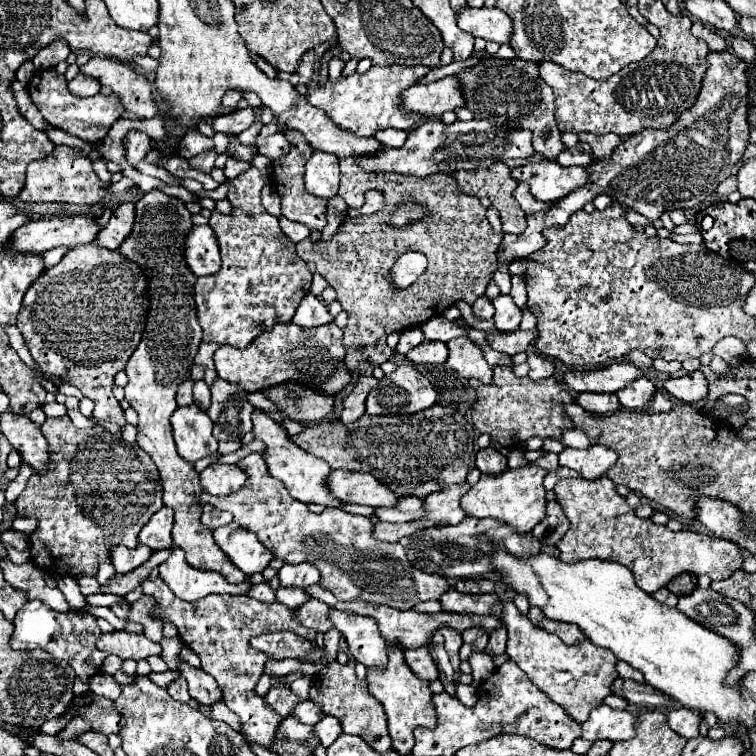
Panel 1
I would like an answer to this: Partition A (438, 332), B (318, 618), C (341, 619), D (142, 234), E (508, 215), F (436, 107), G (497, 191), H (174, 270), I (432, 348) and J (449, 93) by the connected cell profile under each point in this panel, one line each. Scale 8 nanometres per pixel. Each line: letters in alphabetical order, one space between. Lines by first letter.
A
B
C
D H
E G
F J
I

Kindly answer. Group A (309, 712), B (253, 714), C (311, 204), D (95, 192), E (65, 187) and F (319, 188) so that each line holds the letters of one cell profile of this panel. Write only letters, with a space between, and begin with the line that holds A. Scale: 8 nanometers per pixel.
A
B
C
D E
F

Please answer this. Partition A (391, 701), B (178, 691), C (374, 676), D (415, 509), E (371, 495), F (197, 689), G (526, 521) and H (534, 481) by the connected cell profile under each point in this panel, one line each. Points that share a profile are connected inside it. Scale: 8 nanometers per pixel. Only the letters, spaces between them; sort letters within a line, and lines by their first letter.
A C
B
D
E
F
G H

